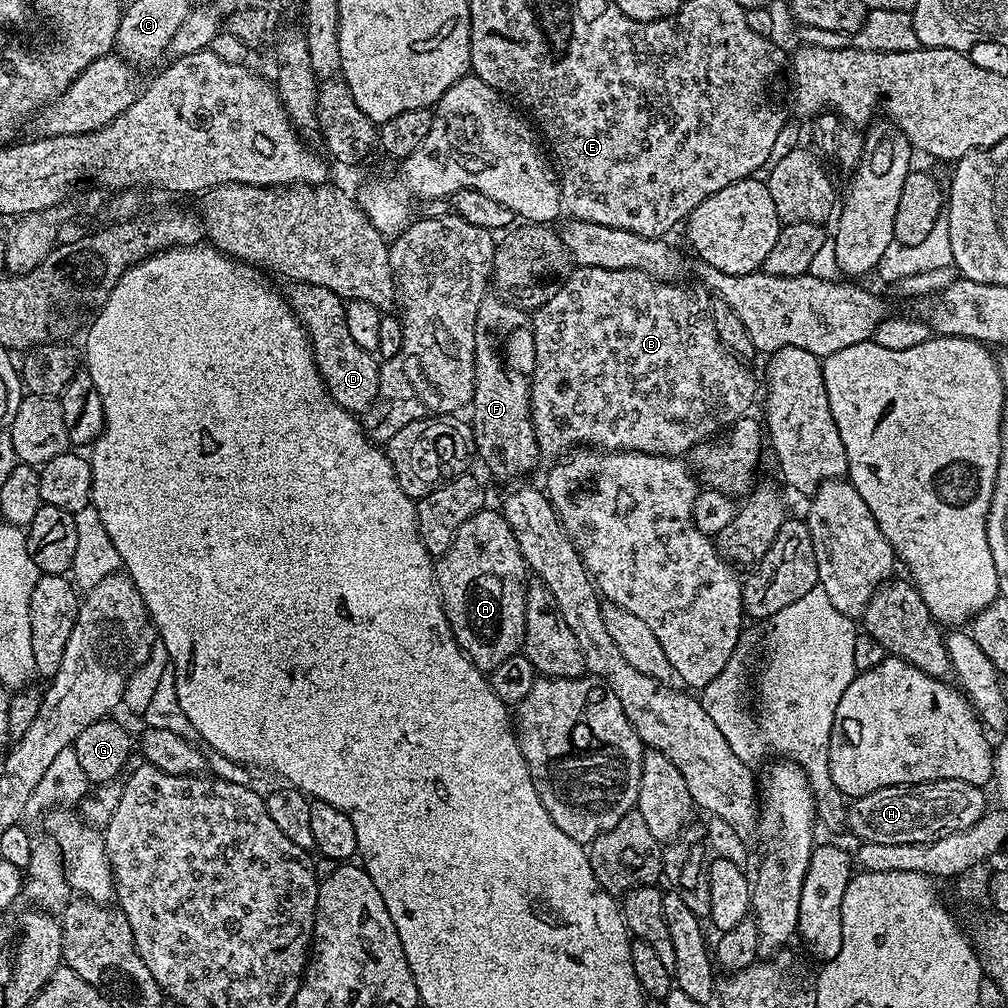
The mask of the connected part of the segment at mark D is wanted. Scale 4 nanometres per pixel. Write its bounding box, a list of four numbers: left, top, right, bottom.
[287,283,380,414]

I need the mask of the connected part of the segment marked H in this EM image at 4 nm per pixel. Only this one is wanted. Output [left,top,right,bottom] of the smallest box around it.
[847,780,985,844]

